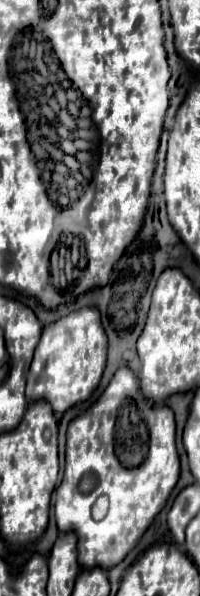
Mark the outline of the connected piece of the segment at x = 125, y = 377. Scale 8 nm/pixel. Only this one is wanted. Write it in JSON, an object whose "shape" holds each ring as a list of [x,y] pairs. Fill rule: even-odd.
{"shape":[[[123,365],[115,371],[111,383],[101,397],[81,415],[77,415],[67,429],[67,453],[65,475],[55,491],[55,519],[61,533],[75,531],[79,537],[77,551],[83,567],[109,569],[125,559],[125,555],[137,545],[145,529],[155,515],[163,509],[175,483],[179,479],[179,455],[175,447],[175,417],[167,405],[151,405],[139,389],[135,373]],[[127,399],[141,399],[143,419],[149,427],[149,453],[137,467],[123,467],[115,455],[115,421],[117,409]],[[93,473],[97,485],[89,493],[79,491],[83,475]],[[99,495],[109,497],[109,511],[101,521],[95,521],[91,507]]]}

